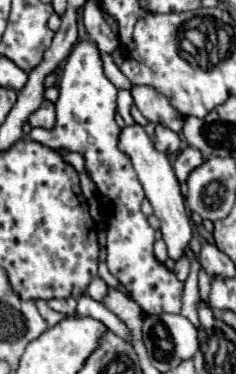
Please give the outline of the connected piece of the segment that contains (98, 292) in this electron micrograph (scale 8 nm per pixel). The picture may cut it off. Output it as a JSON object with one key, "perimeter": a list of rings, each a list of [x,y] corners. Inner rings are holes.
{"perimeter":[[[95,276],[95,278],[91,280],[89,288],[87,288],[87,294],[89,294],[93,300],[97,300],[97,302],[103,302],[103,298],[107,296],[107,292],[109,292],[109,286],[105,284],[105,280],[103,280],[101,276]]]}

